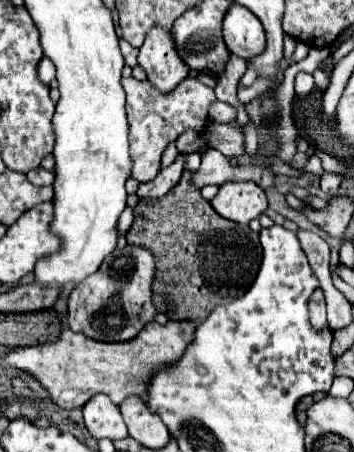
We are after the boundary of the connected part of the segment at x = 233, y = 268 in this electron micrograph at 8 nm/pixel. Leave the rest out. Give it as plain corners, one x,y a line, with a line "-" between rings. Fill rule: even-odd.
183,172
177,186
163,198
143,198
135,206
135,222
127,242
143,244
155,254
155,302
157,310
179,322
201,322
209,312
243,296
257,278
263,250
259,234
245,224
219,216
191,182
193,172

